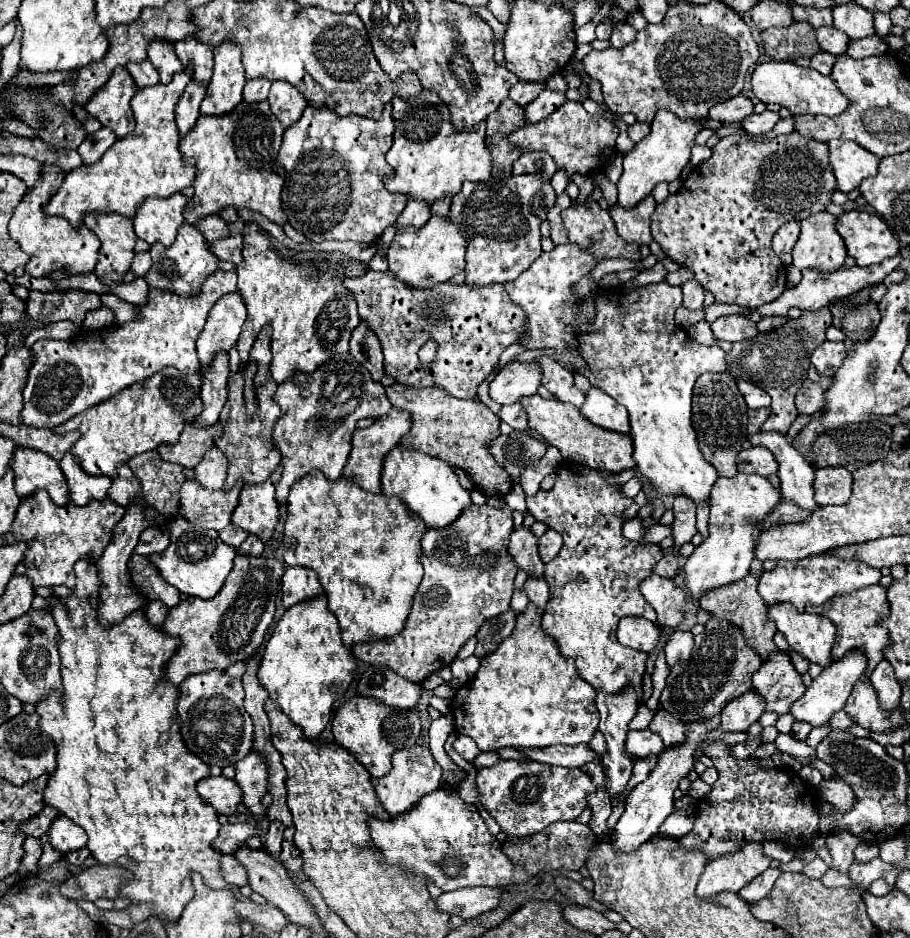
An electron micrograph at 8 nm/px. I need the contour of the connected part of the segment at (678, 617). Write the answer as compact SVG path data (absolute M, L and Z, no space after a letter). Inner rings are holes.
M653 573L640 582L640 592L646 602L656 610L660 626L676 628L682 624L686 594L682 588L676 588L670 578Z

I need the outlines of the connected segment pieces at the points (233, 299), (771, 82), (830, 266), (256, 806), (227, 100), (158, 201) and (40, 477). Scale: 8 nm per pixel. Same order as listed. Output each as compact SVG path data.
M240 292L222 296L212 310L208 312L208 320L200 338L196 340L196 350L202 368L216 356L216 352L228 352L232 344L238 342L242 324L246 320L246 306L240 298Z
M764 62L758 64L752 74L752 92L754 96L764 102L776 102L784 108L788 108L794 116L796 114L824 114L824 116L838 116L842 114L850 100L838 90L834 80L830 76L822 76L814 68L802 68L794 62Z
M818 212L800 222L800 238L792 252L792 266L798 270L820 268L832 272L844 264L846 250L836 230L836 216Z
M250 750L248 758L234 764L234 780L244 792L244 804L254 814L256 820L266 820L266 808L262 806L262 796L268 792L268 762L256 750Z
M232 42L220 44L214 50L214 74L212 74L210 84L208 84L206 98L200 104L200 112L202 114L214 114L214 116L232 112L242 102L242 88L244 88L244 84L246 84L246 76L244 76L240 46L236 46Z
M180 192L168 198L146 198L134 216L136 236L148 244L162 242L164 246L170 246L178 226L184 222L182 212L186 204L188 198Z
M16 448L10 466L14 472L14 490L20 498L42 488L50 494L54 504L64 506L70 502L64 474L60 472L58 462L48 454L34 448Z

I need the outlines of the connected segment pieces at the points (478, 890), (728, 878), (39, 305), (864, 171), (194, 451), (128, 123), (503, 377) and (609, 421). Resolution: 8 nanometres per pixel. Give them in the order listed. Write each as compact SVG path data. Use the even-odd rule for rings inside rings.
M486 886L460 888L454 892L442 892L436 900L436 906L450 916L470 920L488 910L494 910L498 906L498 896L500 896L498 888L486 888Z
M746 844L738 852L718 856L704 866L696 894L700 898L710 898L712 894L730 890L738 892L752 878L762 874L770 866L772 858L762 852L762 844Z
M30 290L30 298L26 300L26 312L30 314L30 318L40 320L42 324L70 320L80 326L84 322L84 316L100 306L102 304L98 294L80 290L66 290L66 292Z
M830 140L830 162L838 180L838 190L850 192L860 186L864 178L878 174L880 158L872 152L860 148L860 144L850 140Z
M188 422L184 432L180 434L180 440L176 444L160 444L158 452L166 462L176 462L184 468L194 468L202 460L204 452L214 446L214 438L218 434L216 428L220 426L216 424L210 428L202 428Z
M124 66L112 72L112 78L92 94L86 102L86 112L100 120L102 126L110 128L118 138L134 130L134 114L130 98L136 94L136 84Z
M508 362L490 382L490 398L496 404L514 404L518 398L536 394L540 386L538 362Z
M592 388L586 394L582 414L588 416L588 420L596 426L602 426L602 428L608 428L620 434L630 434L630 422L628 422L626 408L620 406L614 398L610 398L602 390Z

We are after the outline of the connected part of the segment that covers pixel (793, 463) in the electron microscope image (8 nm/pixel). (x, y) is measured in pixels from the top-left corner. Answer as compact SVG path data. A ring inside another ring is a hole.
M758 432L748 436L752 446L768 448L776 462L778 462L778 478L780 478L780 490L784 498L794 500L800 508L816 510L814 502L814 468L792 448L792 444L786 440L784 434L778 432Z

